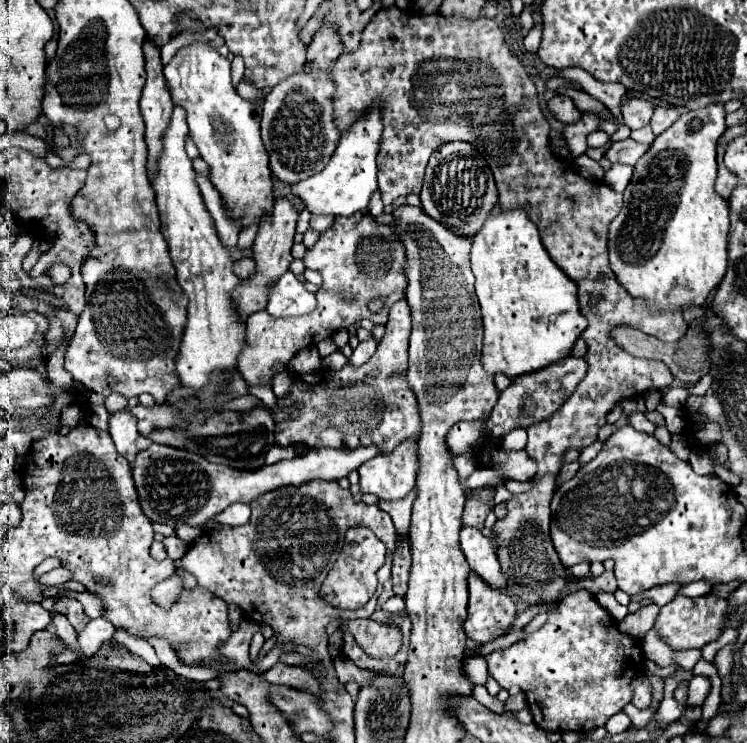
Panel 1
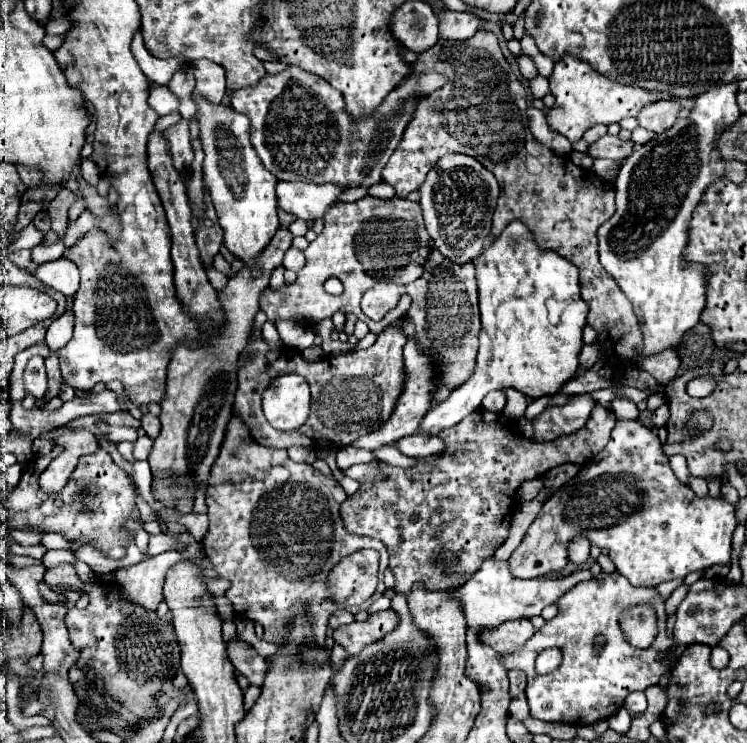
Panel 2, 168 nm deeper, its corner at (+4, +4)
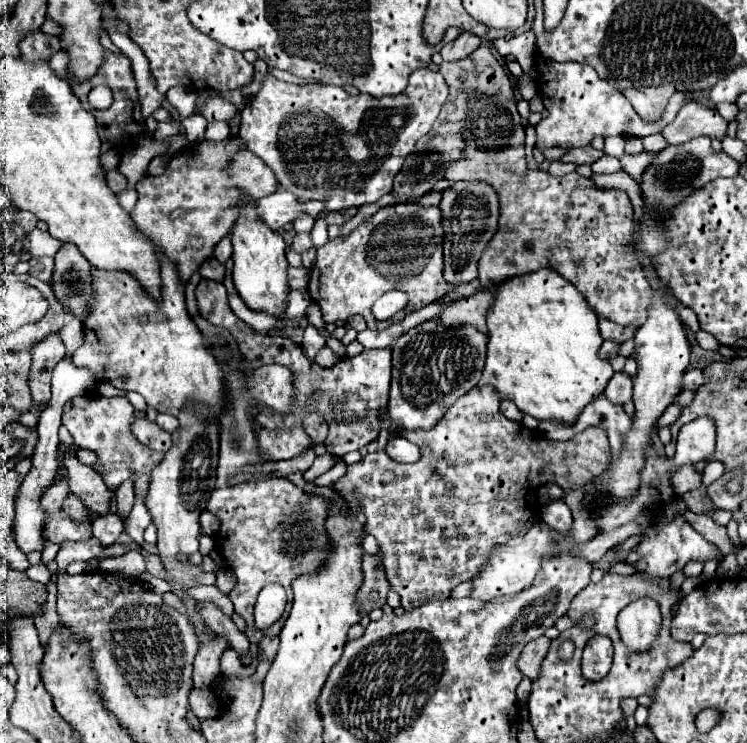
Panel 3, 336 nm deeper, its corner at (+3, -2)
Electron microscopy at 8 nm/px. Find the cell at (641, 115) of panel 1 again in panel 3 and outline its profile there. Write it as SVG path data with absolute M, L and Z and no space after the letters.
M685 104L677 118L665 126L661 132L669 144L685 144L685 140L697 138L697 136L709 136L711 140L723 140L727 136L727 120L711 108L703 104Z

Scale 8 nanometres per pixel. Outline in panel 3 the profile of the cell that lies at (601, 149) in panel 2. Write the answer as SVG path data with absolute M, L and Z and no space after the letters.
M583 146L583 148L567 150L559 160L561 162L573 162L573 164L593 164L601 156L603 156L601 150L595 150L593 146Z

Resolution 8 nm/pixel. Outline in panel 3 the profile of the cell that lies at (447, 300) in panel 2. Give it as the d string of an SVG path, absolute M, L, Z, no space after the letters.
M481 290L475 296L463 298L453 302L445 312L441 314L441 320L445 326L457 326L457 324L471 324L481 332L487 332L485 326L485 312L489 312L493 304L493 294L489 290Z

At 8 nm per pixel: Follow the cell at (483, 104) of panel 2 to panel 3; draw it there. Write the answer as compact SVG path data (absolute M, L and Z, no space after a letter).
M487 46L477 48L469 58L457 62L443 62L439 72L447 80L449 98L443 104L443 110L433 124L429 134L447 134L463 132L465 136L465 158L449 164L445 168L447 180L479 180L489 186L499 196L501 216L499 226L491 242L479 260L479 282L483 288L495 288L509 280L511 276L523 276L535 272L543 266L557 270L565 280L575 284L575 288L587 298L589 306L617 324L643 324L647 320L649 300L653 300L653 290L643 274L643 268L633 260L633 206L627 192L621 190L601 190L593 184L591 178L579 176L577 172L565 174L561 178L551 176L549 172L531 170L525 160L525 132L521 126L521 116L517 112L517 100L513 86L491 54Z

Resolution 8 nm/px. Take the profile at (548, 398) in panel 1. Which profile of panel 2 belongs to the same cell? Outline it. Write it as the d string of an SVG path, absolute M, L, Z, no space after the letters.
M584 346L580 356L578 356L578 362L580 362L580 370L590 370L596 360L600 358L600 350L596 346Z

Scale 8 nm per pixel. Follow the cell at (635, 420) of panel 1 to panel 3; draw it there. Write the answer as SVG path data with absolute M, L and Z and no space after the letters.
M615 372L615 376L611 378L611 382L609 382L609 386L607 386L607 390L605 390L605 396L611 400L611 402L615 402L615 404L625 404L627 400L631 400L631 396L633 396L633 392L631 392L631 376L627 374L627 372Z

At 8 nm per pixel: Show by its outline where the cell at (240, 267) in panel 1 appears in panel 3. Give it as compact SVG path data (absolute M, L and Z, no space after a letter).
M209 258L203 266L201 266L201 276L207 280L215 280L215 282L223 282L225 276L225 266L217 260L217 258Z

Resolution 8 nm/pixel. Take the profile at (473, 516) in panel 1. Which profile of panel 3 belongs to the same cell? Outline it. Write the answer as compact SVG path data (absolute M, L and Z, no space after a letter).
M477 386L447 410L441 424L437 424L429 432L419 432L417 444L421 450L421 460L417 460L415 464L397 464L385 450L369 452L357 464L351 464L347 468L347 474L339 482L335 482L337 490L347 500L361 500L361 512L367 516L365 532L379 540L385 554L383 566L387 580L391 588L399 592L401 606L407 612L411 612L411 600L431 602L449 598L451 590L457 584L471 580L479 572L481 564L487 562L489 552L495 544L505 544L515 536L523 536L533 524L539 524L539 486L553 482L563 490L577 490L601 476L601 472L609 464L611 452L603 428L593 426L575 434L575 438L567 442L553 442L549 438L543 438L539 432L527 430L523 424L507 420L499 410L499 402L501 396L495 388Z

